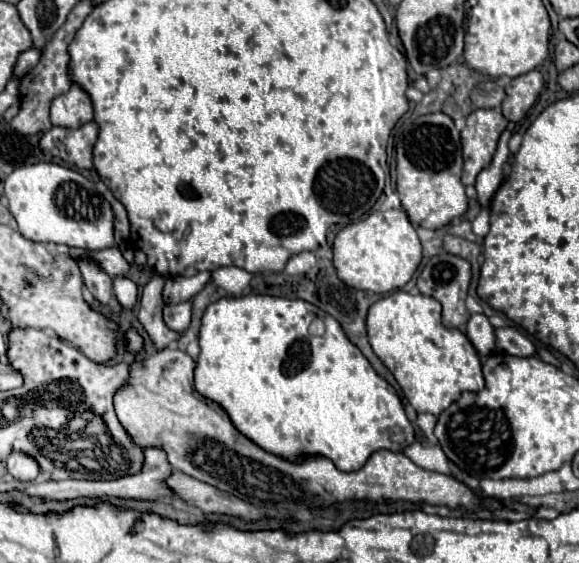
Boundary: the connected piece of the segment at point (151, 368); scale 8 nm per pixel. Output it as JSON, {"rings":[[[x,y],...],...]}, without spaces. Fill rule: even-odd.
{"rings":[[[129,329],[125,339],[127,349],[131,353],[139,351],[141,355],[131,363],[129,383],[115,395],[115,413],[121,425],[141,447],[163,447],[173,469],[209,483],[221,491],[227,491],[247,503],[269,511],[323,507],[323,499],[327,499],[327,505],[331,501],[341,503],[349,499],[365,499],[373,503],[409,501],[437,507],[443,505],[449,509],[463,507],[467,511],[477,511],[481,507],[491,513],[503,509],[501,501],[491,497],[477,497],[475,491],[465,483],[443,473],[421,469],[403,453],[375,451],[367,463],[353,473],[339,471],[323,455],[303,457],[299,461],[277,457],[239,433],[221,405],[195,391],[195,361],[187,353],[165,349],[161,353],[147,355],[143,353],[143,339],[135,329]]]}

